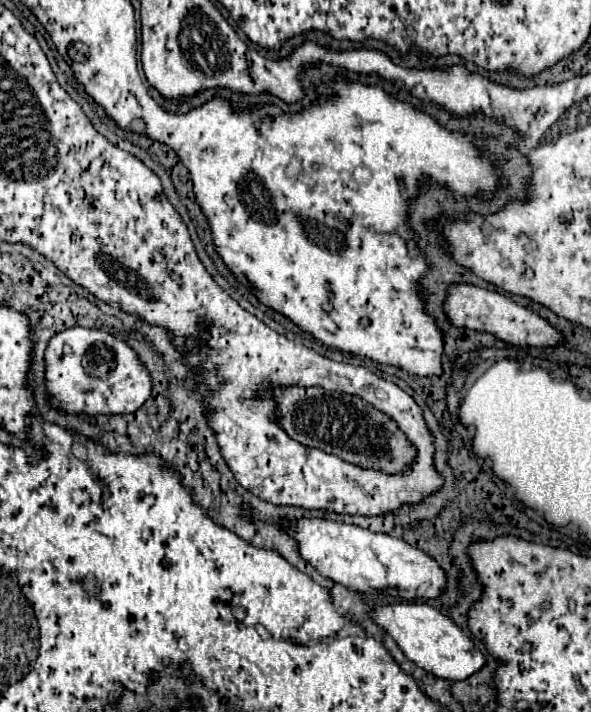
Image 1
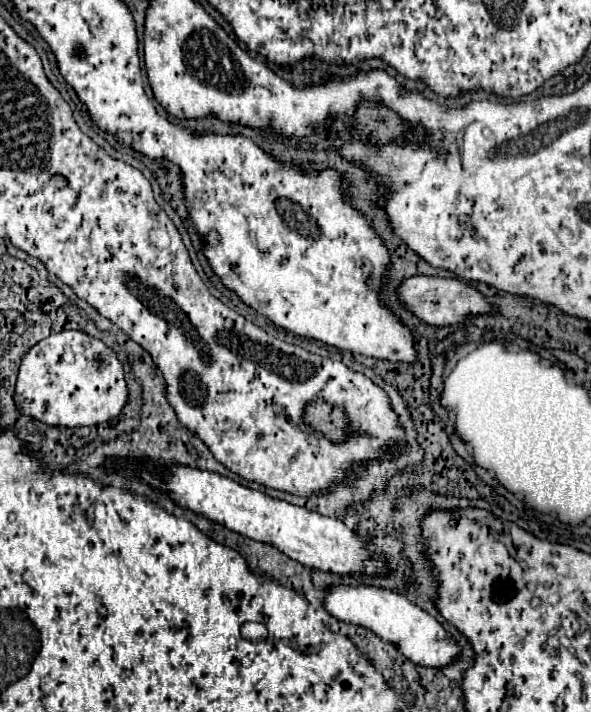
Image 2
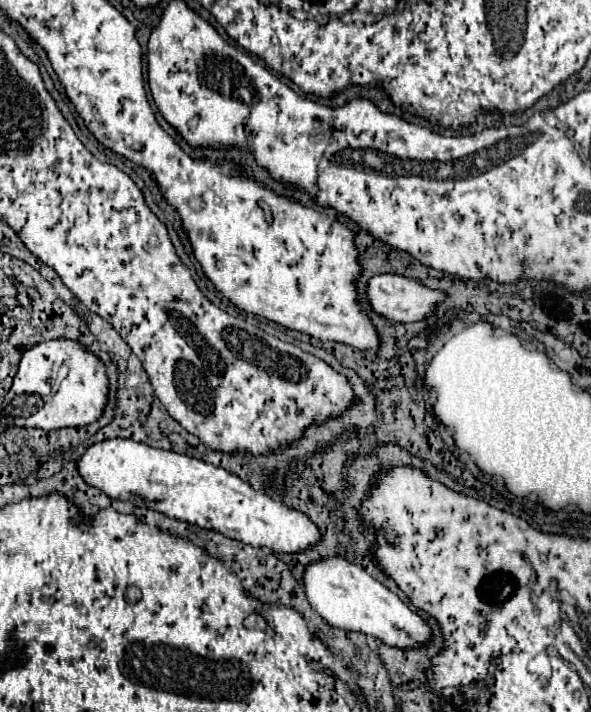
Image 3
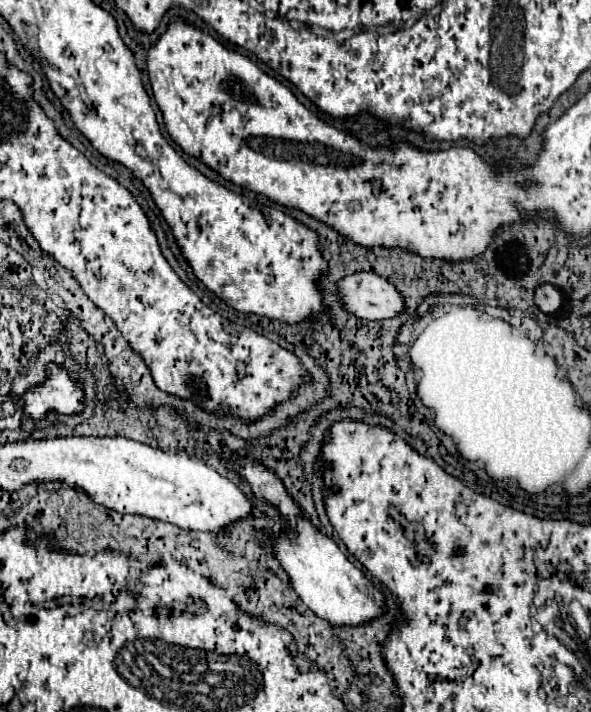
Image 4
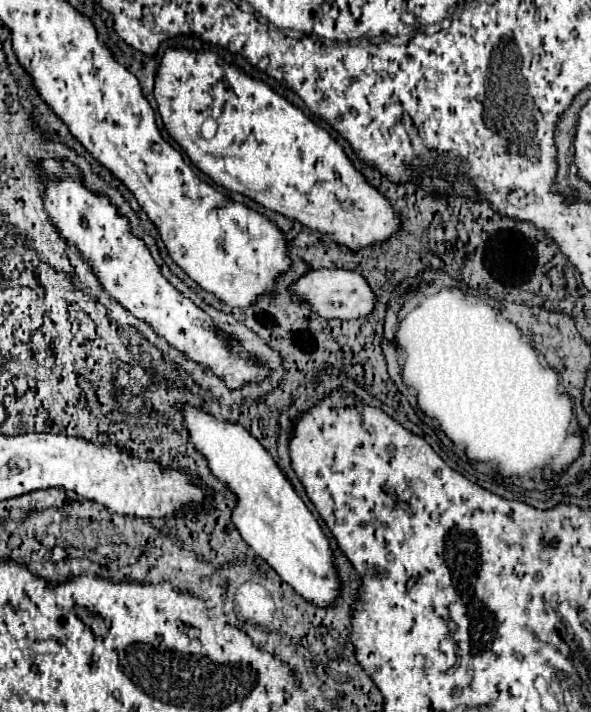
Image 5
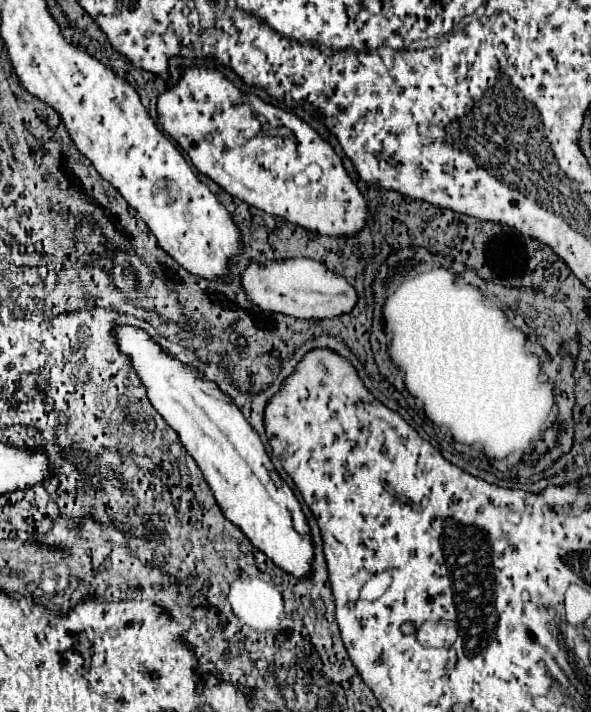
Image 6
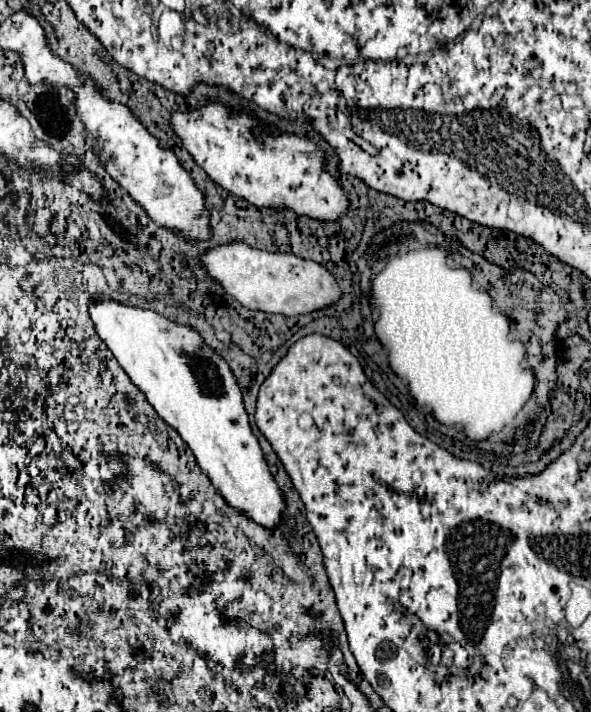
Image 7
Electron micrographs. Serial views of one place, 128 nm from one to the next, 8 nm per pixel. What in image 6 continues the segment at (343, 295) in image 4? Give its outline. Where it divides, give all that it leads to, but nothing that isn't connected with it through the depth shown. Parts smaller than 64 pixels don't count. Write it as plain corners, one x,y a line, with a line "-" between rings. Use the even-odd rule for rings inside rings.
288,258
288,260
268,260
264,264
252,262
240,274
240,284
246,298
262,310
280,312
294,318
332,318
348,314
356,304
354,288
338,274
330,272
322,262
312,258

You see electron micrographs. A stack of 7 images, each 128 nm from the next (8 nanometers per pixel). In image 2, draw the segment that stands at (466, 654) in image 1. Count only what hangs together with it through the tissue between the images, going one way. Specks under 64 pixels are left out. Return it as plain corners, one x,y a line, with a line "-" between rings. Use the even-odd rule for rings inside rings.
332,584
326,588
322,604
324,604
324,610
336,620
368,628
384,642
394,644
414,664
440,668
440,666
450,664
460,652
454,638
442,628
442,624
434,616
430,616
428,612
412,604
406,596
396,594
388,588

